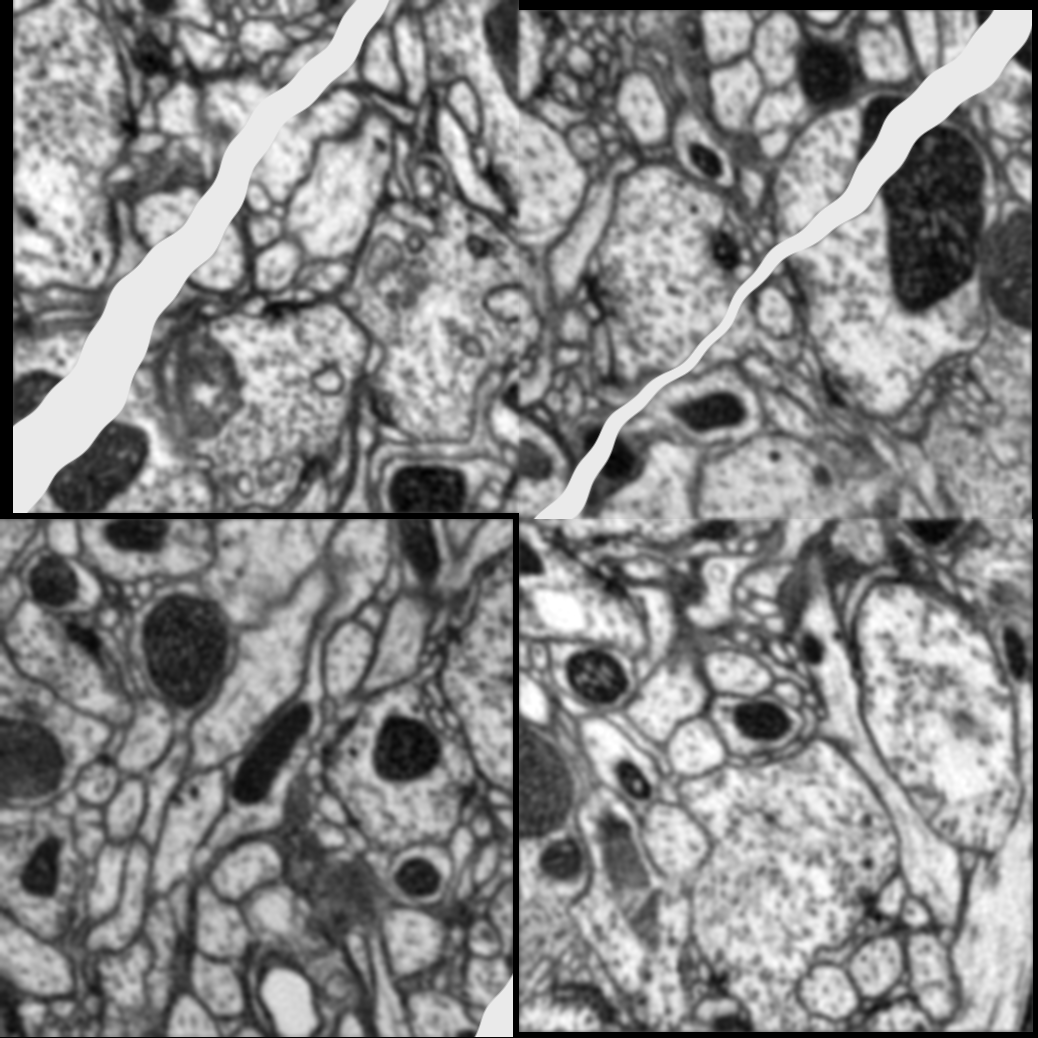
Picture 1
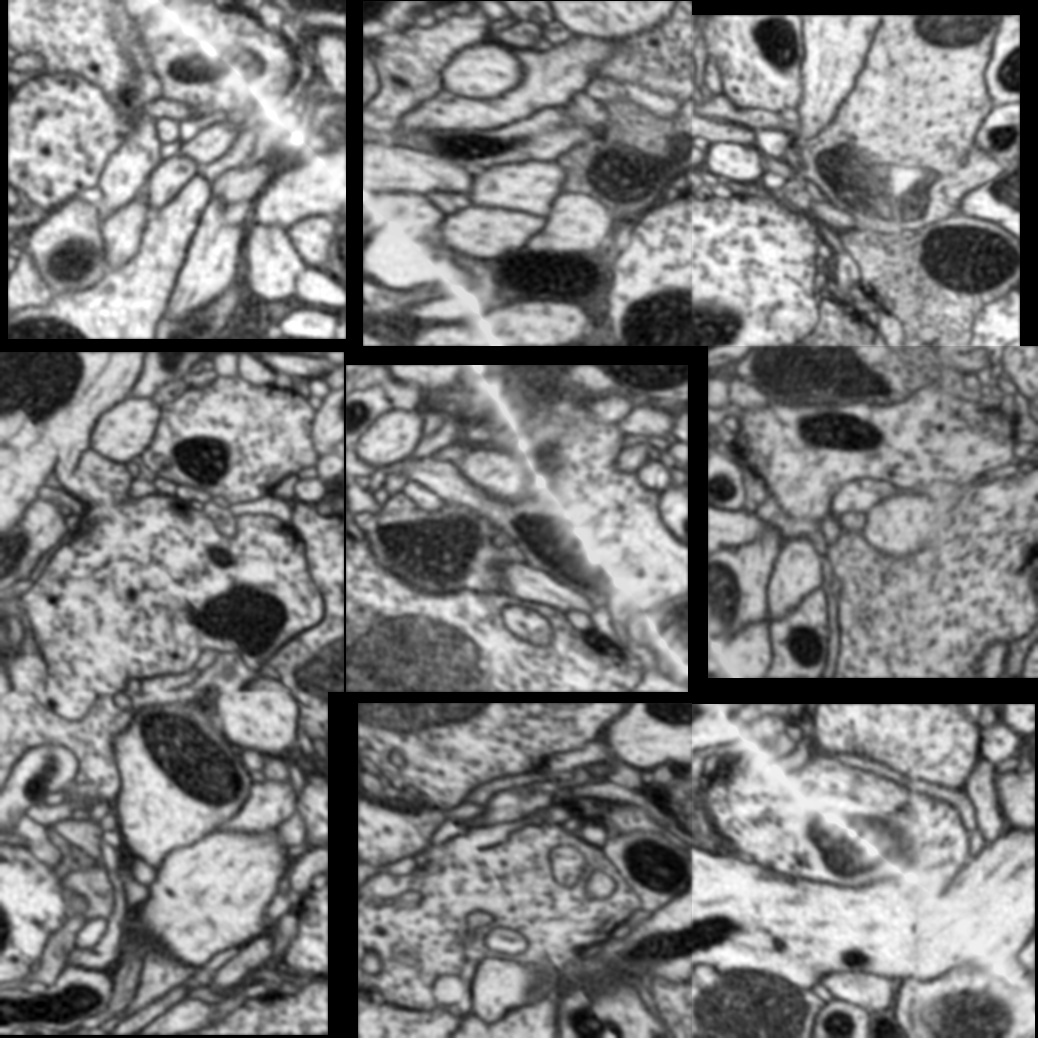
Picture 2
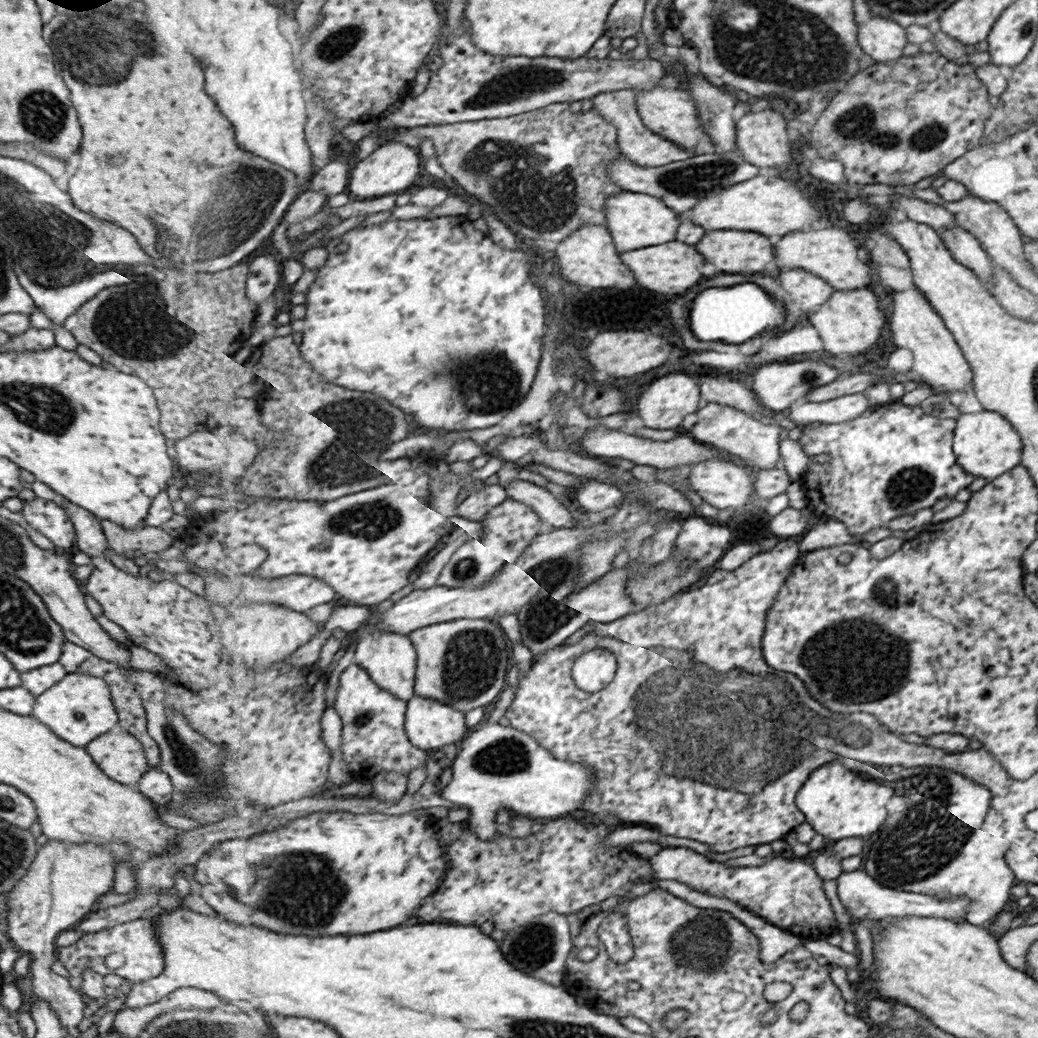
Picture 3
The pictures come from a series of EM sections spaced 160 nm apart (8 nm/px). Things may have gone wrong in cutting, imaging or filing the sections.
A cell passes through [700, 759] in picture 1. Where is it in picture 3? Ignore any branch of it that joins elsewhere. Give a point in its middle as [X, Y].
[392, 659]

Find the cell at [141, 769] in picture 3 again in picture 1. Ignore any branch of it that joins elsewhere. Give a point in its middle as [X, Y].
[875, 967]

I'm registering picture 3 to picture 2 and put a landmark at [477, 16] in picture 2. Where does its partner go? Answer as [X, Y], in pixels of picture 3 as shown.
[650, 49]

